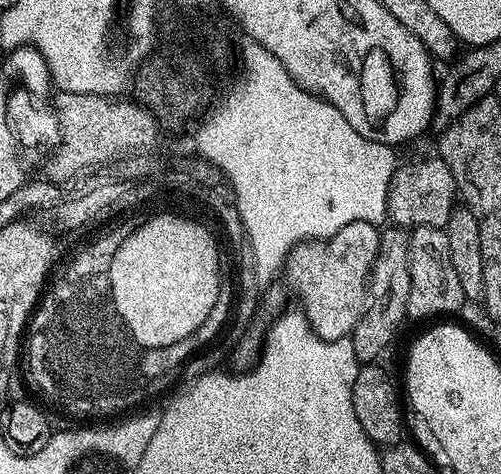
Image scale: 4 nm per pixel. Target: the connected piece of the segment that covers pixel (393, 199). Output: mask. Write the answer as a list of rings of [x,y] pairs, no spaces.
[[[431,156],[431,158],[424,159],[423,162],[414,162],[411,166],[399,165],[395,169],[386,197],[386,213],[393,225],[403,228],[415,226],[445,228],[448,224],[448,216],[453,212],[455,205],[454,177],[448,164],[444,164],[442,158]]]

